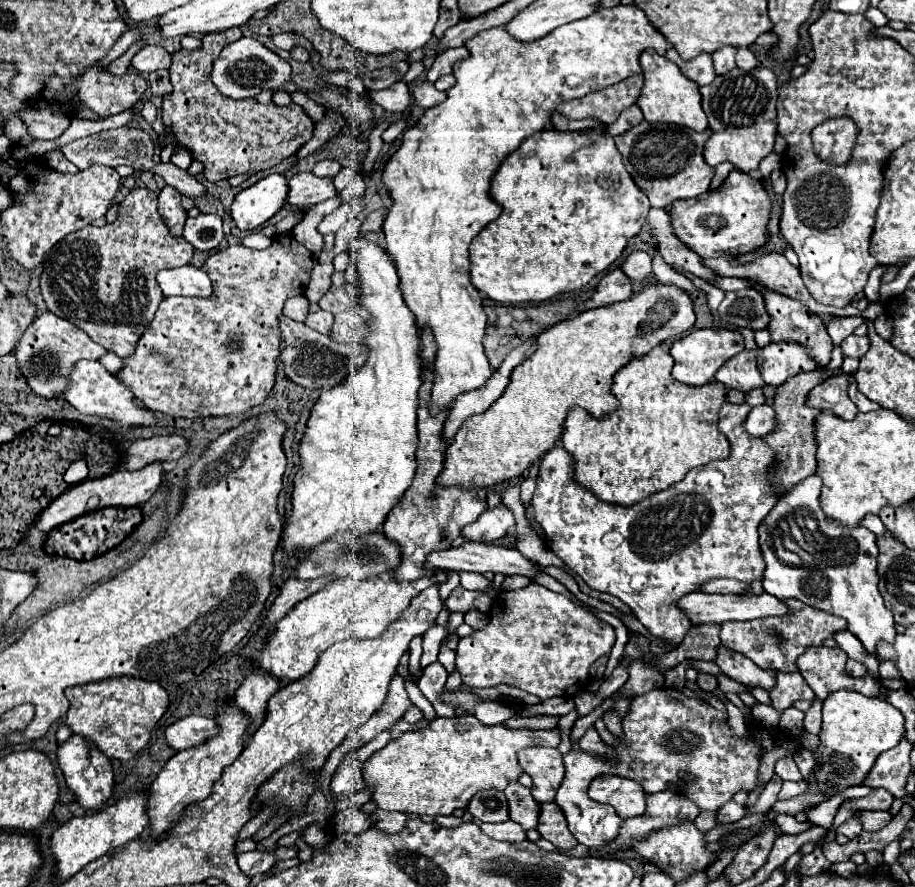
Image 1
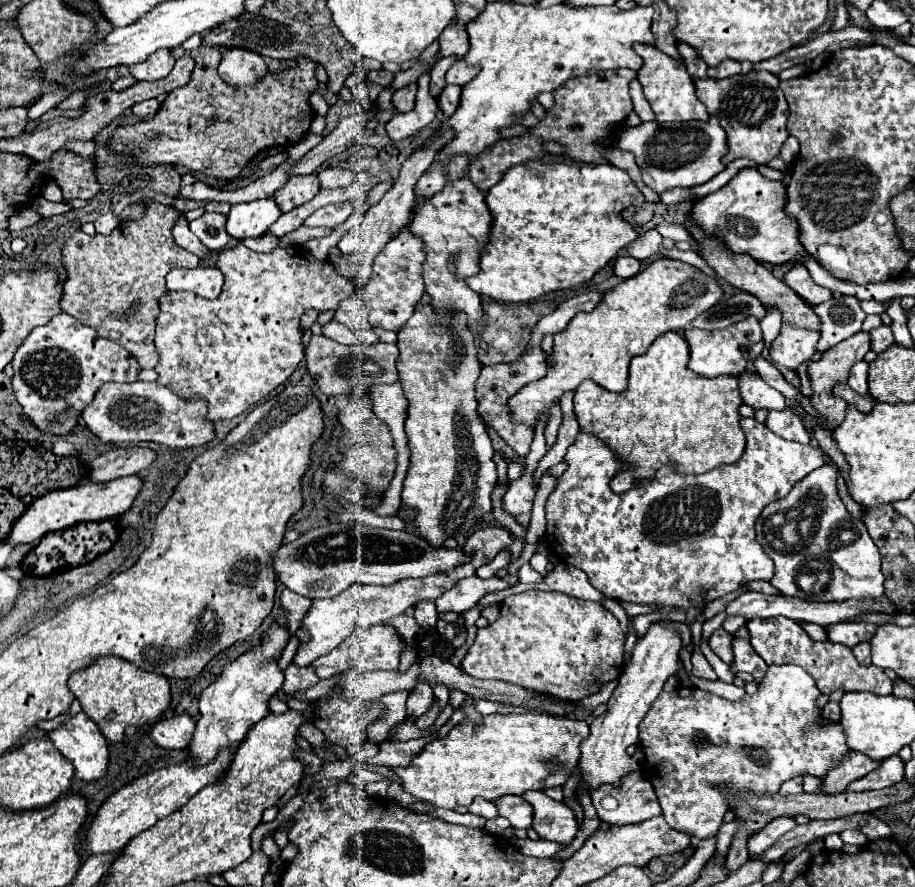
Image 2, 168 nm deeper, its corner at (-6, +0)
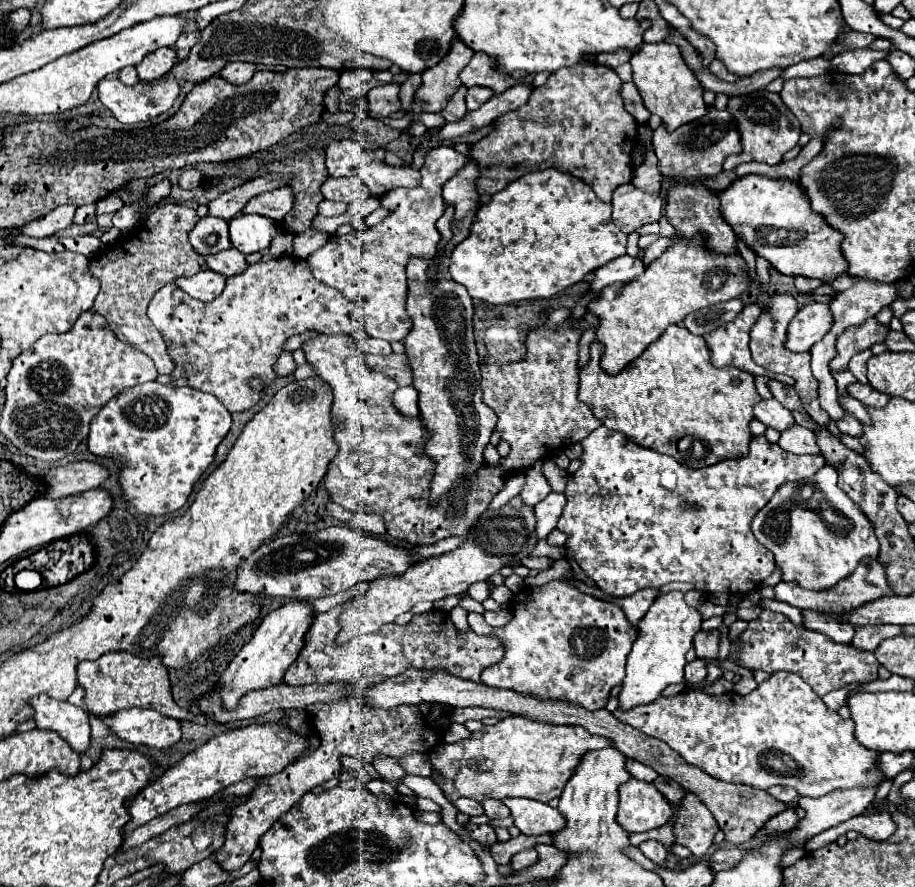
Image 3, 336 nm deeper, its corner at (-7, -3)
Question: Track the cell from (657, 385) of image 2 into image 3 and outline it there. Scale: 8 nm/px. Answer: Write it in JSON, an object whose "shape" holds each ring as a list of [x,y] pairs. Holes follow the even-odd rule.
{"shape":[[[682,324],[668,326],[668,330],[656,342],[652,342],[652,346],[648,346],[648,350],[640,354],[640,358],[630,362],[618,376],[608,376],[602,372],[598,364],[602,354],[600,350],[602,346],[594,340],[590,346],[590,362],[580,370],[578,400],[594,412],[602,426],[624,432],[624,436],[634,444],[660,454],[670,454],[680,464],[694,470],[712,466],[720,460],[742,458],[744,454],[748,454],[748,444],[752,440],[748,424],[754,418],[752,406],[760,402],[760,396],[754,388],[754,376],[734,366],[714,368],[710,364],[710,354],[702,336],[690,334]],[[684,436],[692,436],[692,446],[688,450],[678,450],[678,442]]]}

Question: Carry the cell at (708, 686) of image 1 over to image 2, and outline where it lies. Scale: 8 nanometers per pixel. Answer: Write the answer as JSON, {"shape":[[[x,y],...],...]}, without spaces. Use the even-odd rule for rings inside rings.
{"shape":[[[695,647],[695,649],[693,649],[691,663],[693,663],[693,669],[691,669],[691,673],[693,673],[695,677],[707,679],[707,681],[715,681],[715,679],[717,679],[717,675],[715,675],[713,667],[707,663],[707,659],[705,659],[705,657],[703,657],[703,653],[699,651],[699,647]]]}

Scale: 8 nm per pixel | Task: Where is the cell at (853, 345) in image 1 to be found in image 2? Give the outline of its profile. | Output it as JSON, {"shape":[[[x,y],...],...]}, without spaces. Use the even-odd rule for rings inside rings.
{"shape":[[[881,325],[877,329],[871,331],[871,349],[875,353],[883,353],[887,347],[891,347],[895,343],[895,337],[893,337],[893,331],[891,327],[887,325]]]}

